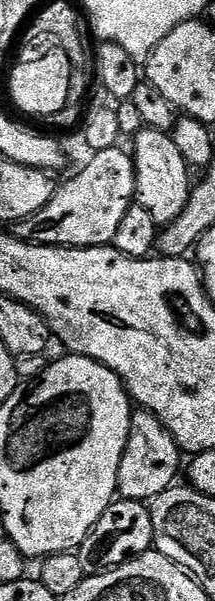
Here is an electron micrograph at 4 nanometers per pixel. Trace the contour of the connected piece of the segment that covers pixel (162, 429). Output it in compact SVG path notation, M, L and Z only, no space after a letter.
M144 408L131 412L130 434L120 459L117 496L123 501L153 502L165 489L171 488L178 477L178 468L184 465L184 454L168 427L154 413Z

